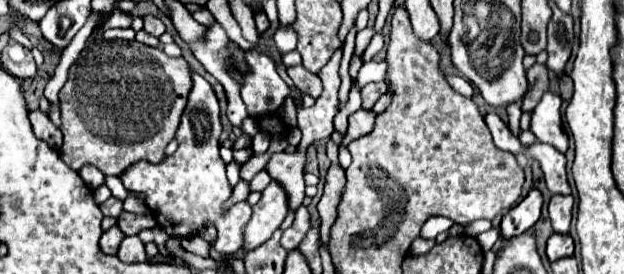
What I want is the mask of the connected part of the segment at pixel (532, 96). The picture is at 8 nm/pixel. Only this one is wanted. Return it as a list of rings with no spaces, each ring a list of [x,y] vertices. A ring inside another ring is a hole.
[[[533,65],[527,71],[527,81],[529,81],[529,89],[523,97],[523,105],[521,111],[533,111],[535,105],[539,103],[541,95],[547,91],[549,87],[549,79],[547,79],[547,65]]]

